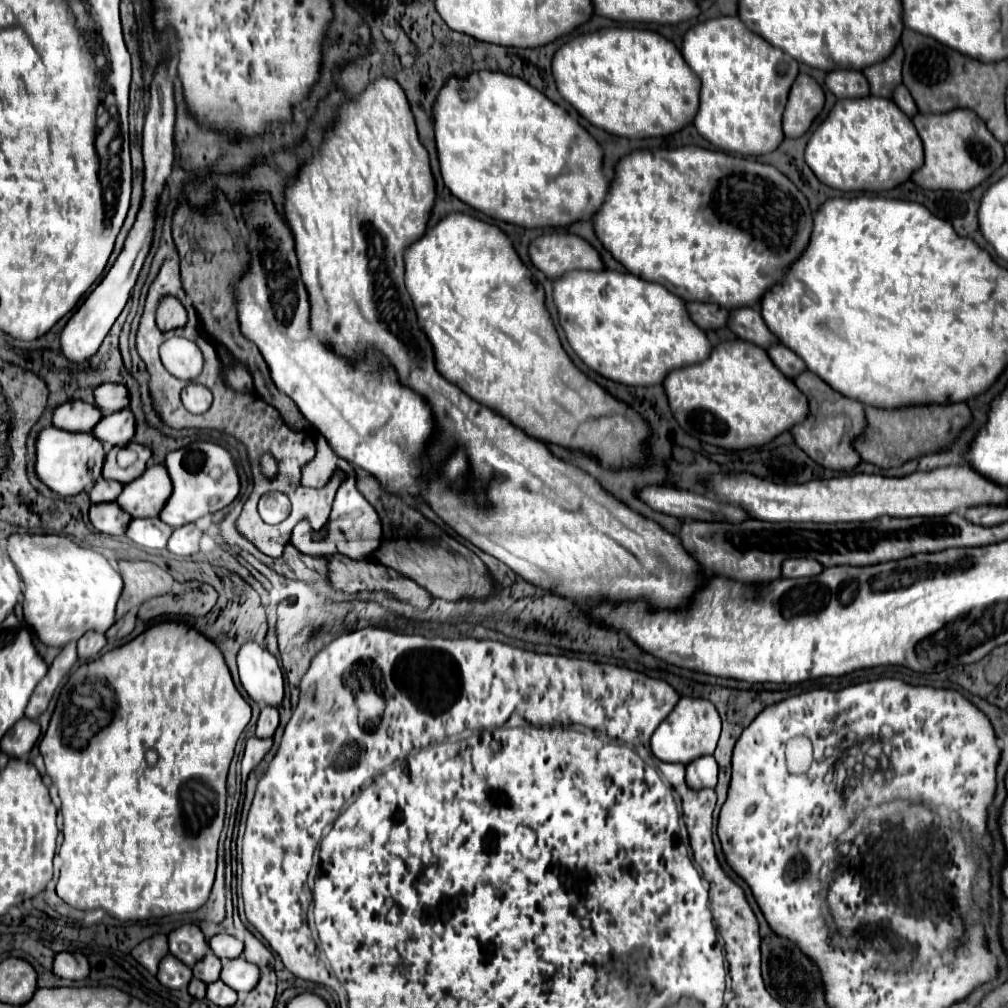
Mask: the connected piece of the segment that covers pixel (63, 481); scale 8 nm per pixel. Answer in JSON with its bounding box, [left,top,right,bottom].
[35,427,103,497]

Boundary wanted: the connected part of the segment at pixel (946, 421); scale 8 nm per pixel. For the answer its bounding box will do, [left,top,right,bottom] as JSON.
[853,403,971,469]

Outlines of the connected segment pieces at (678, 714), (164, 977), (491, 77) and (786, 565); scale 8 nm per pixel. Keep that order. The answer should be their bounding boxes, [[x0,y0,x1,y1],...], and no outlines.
[[651,697,721,763],[157,955,191,989],[431,71,607,229],[781,559,821,577]]

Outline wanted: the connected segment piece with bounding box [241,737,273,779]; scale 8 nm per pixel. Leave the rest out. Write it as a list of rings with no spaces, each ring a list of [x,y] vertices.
[[[249,737],[247,739],[247,747],[245,747],[245,755],[241,761],[241,775],[243,779],[247,779],[249,771],[265,757],[265,753],[271,749],[271,739],[259,739],[259,737]]]

